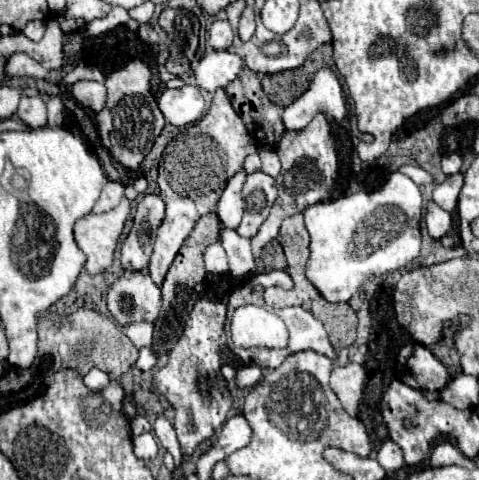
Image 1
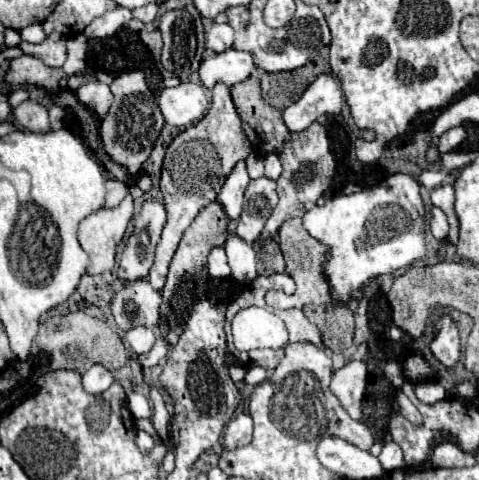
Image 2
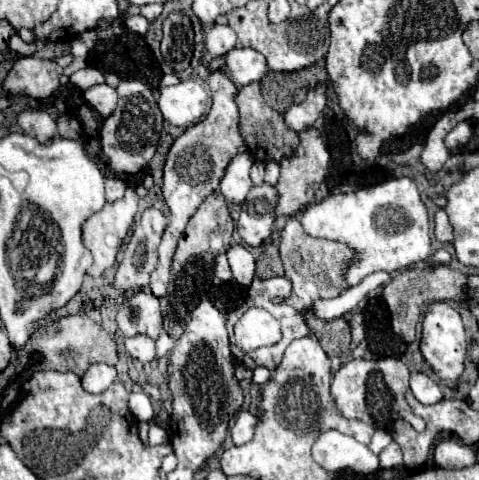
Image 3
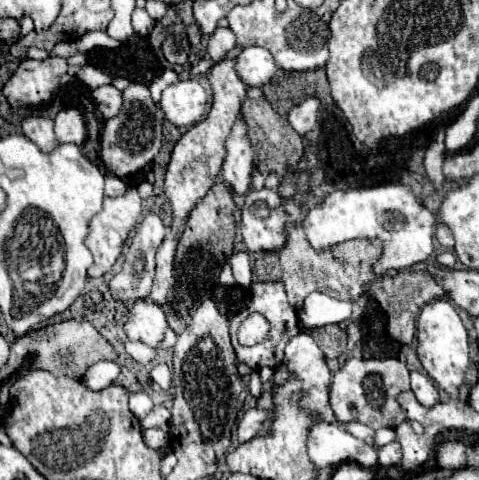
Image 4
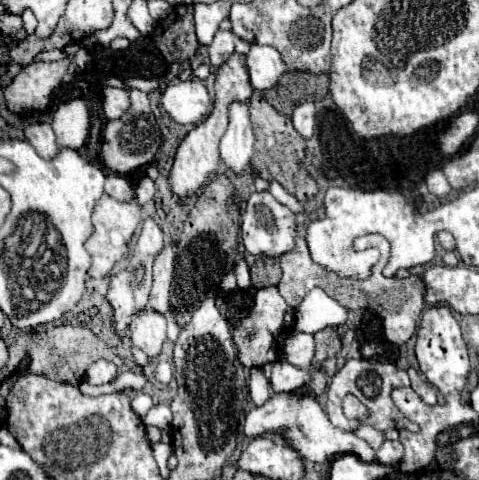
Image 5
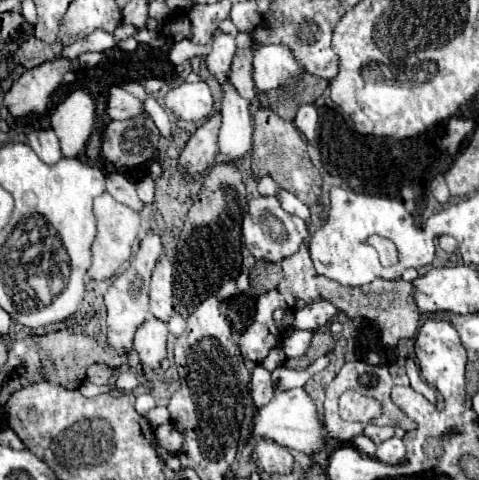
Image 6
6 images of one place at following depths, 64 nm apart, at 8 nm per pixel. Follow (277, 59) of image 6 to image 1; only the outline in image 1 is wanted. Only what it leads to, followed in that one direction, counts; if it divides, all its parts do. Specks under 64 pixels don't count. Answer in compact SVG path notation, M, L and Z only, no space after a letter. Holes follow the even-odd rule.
M212 50L204 54L198 66L194 68L196 86L214 94L216 88L226 88L226 84L234 80L242 68L244 68L244 62L240 56L228 50Z

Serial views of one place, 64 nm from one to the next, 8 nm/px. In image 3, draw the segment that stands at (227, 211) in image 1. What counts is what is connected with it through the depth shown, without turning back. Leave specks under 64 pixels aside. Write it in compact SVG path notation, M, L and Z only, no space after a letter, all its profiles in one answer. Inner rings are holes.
M240 154L226 168L226 174L220 182L220 192L226 198L230 208L236 206L236 204L242 204L248 190L250 190L250 186L252 186L250 166L252 166L250 154Z

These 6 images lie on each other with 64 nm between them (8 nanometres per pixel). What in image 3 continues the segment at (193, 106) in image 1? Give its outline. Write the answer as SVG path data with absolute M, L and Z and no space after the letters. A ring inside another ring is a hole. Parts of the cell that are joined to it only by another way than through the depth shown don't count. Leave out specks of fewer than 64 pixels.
M186 80L160 90L158 106L172 126L188 128L200 122L208 112L208 94L200 82Z

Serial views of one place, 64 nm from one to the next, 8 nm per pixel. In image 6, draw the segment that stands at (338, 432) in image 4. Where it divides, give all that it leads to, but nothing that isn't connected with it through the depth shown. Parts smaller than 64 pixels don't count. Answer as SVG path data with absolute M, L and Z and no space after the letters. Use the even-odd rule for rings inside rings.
M294 388L288 392L276 392L274 398L266 406L262 406L254 412L252 432L262 436L262 438L270 438L270 440L274 440L286 448L300 450L306 456L316 456L322 450L332 452L332 450L340 448L340 444L356 444L356 448L360 448L360 452L364 452L366 456L374 456L374 452L376 452L374 442L366 436L356 436L356 440L328 440L328 432L324 432L324 424L320 422L316 404L304 388Z

